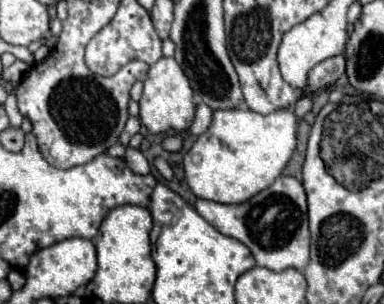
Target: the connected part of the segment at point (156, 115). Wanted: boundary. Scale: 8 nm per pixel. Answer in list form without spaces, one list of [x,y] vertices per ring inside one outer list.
[[[162,57],[158,63],[150,67],[148,77],[144,81],[144,93],[140,99],[140,121],[148,127],[150,133],[164,133],[168,129],[182,133],[188,131],[188,127],[192,125],[194,113],[196,103],[188,77],[184,75],[174,57]]]

